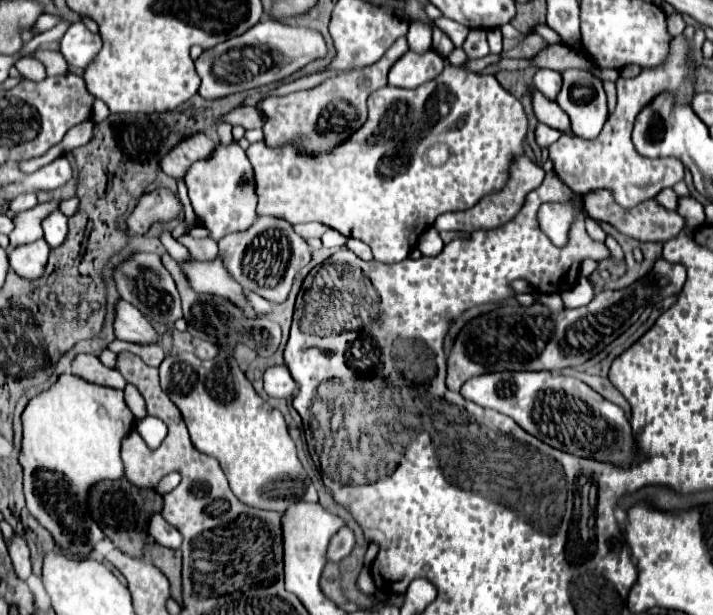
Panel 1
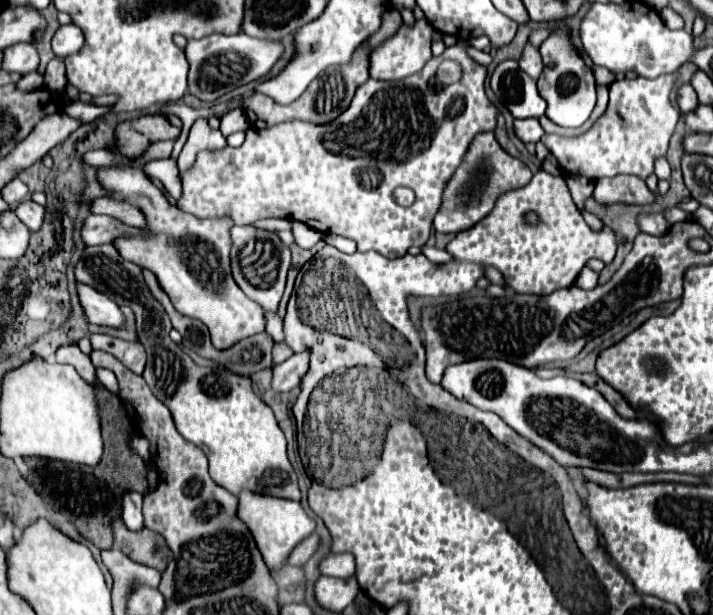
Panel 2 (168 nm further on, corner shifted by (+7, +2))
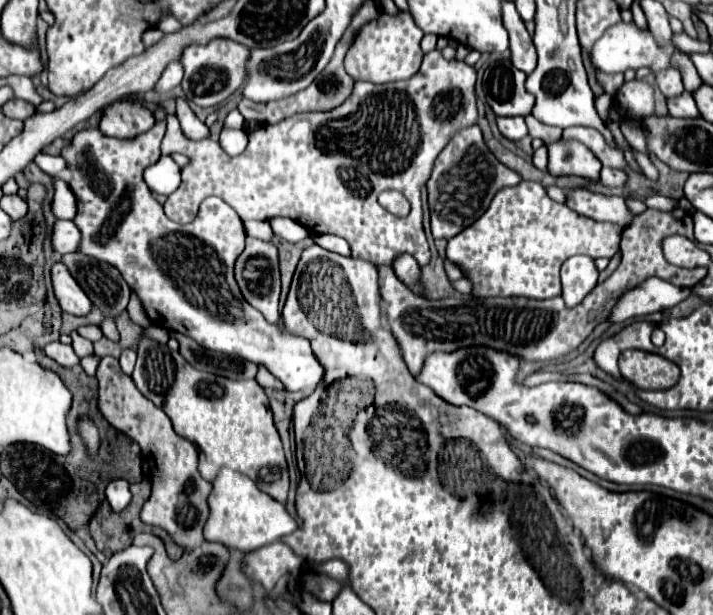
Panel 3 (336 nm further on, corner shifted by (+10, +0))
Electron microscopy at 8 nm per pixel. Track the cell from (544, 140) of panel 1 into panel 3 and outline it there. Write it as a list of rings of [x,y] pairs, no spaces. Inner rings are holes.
[[[497,117],[497,125],[499,125],[499,131],[511,141],[519,141],[529,135],[523,117]]]

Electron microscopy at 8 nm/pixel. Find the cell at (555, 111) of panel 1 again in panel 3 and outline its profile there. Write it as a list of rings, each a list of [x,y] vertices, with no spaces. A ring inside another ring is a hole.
[[[503,57],[497,63],[489,65],[483,75],[483,89],[487,95],[489,107],[499,117],[529,115],[535,103],[535,97],[525,89],[527,75],[513,67],[511,59]]]

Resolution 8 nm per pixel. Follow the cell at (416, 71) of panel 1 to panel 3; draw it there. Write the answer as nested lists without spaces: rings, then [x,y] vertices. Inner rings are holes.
[[[383,13],[377,21],[371,21],[359,31],[345,57],[345,69],[355,81],[391,83],[407,80],[411,78],[411,73],[417,73],[423,61],[423,51],[419,47],[423,35],[425,33],[413,23],[409,13],[399,13],[395,17]]]

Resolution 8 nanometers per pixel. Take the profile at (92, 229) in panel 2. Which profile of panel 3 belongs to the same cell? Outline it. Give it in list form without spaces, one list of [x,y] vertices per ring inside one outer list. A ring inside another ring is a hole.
[[[57,221],[53,227],[53,247],[57,255],[77,251],[81,243],[81,231],[73,221]]]

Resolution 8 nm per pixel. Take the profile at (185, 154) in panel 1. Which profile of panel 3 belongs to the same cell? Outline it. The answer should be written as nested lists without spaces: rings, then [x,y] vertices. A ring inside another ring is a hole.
[[[117,101],[105,109],[99,131],[109,137],[133,139],[153,127],[155,119],[149,109],[131,101]]]

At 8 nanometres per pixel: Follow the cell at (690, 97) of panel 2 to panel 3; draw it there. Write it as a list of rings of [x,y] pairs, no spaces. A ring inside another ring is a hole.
[[[667,69],[667,71],[659,71],[657,73],[657,83],[659,83],[659,89],[661,93],[667,97],[667,99],[673,99],[677,95],[681,95],[683,89],[683,83],[681,83],[681,75],[677,69]]]

